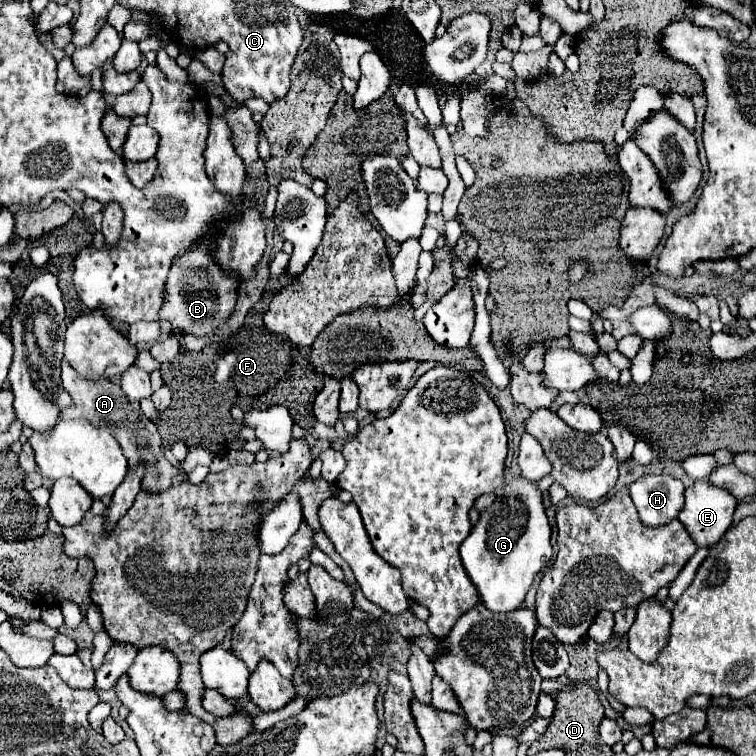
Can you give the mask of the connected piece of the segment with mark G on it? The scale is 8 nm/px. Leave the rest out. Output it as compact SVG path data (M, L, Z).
M523 477L507 481L491 509L481 513L479 523L461 543L463 567L489 611L509 613L523 607L537 573L551 561L551 527L541 497L543 493Z

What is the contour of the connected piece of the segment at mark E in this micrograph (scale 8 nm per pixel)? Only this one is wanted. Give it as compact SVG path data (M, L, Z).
M695 481L695 485L685 489L685 505L679 511L679 521L685 525L685 529L689 531L693 541L697 541L699 547L707 547L707 545L715 545L725 535L725 531L733 521L735 507L737 507L737 499L729 491L709 485L707 481Z

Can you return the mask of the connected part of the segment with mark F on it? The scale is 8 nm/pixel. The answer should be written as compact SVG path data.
M265 293L263 299L249 309L241 329L225 341L213 341L199 353L179 353L175 361L161 365L163 381L173 389L173 401L161 415L161 423L157 423L165 449L177 441L183 441L189 449L201 447L215 455L241 449L245 443L237 437L241 425L229 417L229 405L235 403L247 409L267 409L277 403L289 403L289 413L299 427L311 429L317 423L311 411L321 391L323 375L311 367L309 359L301 355L287 337L265 329L263 313L269 301Z

